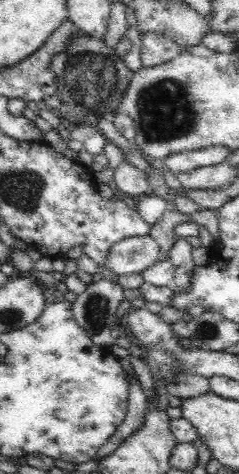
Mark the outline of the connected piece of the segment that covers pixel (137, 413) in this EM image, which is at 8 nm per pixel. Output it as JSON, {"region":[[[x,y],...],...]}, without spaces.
{"region":[[[135,372],[127,373],[127,379],[129,383],[127,415],[125,415],[123,423],[117,427],[117,431],[99,447],[99,451],[97,451],[98,458],[112,453],[122,441],[141,427],[144,422],[144,409],[147,404],[146,394]]]}

